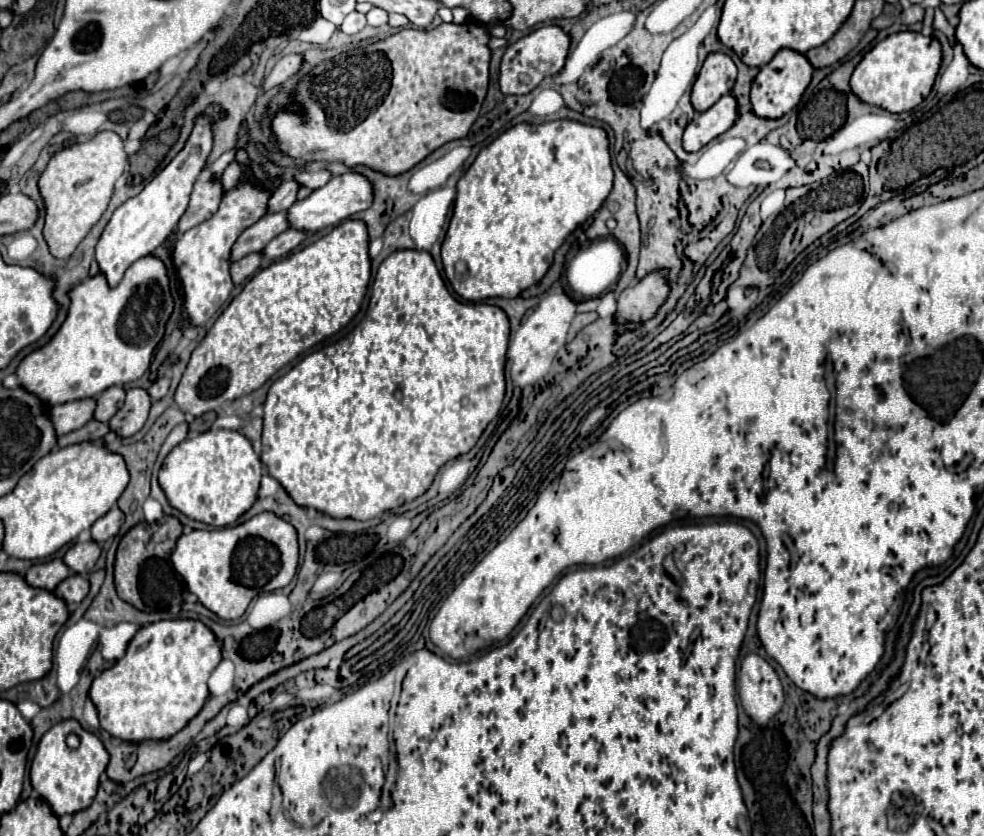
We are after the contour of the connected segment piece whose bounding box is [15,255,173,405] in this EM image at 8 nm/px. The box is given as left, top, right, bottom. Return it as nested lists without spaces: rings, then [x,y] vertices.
[[[153,255],[133,263],[115,289],[99,273],[75,285],[69,297],[71,307],[61,329],[45,347],[29,353],[15,371],[19,387],[47,405],[95,397],[113,385],[137,381],[149,369],[151,353],[173,311],[165,265]]]

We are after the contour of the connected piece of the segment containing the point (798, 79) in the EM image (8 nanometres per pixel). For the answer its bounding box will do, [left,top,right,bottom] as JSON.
[751,49,813,119]

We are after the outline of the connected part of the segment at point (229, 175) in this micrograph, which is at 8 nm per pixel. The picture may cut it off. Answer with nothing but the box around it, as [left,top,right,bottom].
[221,161,241,195]

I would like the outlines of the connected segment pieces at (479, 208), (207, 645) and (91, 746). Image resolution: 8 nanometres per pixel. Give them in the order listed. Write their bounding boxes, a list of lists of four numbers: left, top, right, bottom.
[[441,119,613,302],[89,619,221,743],[31,719,109,817]]

